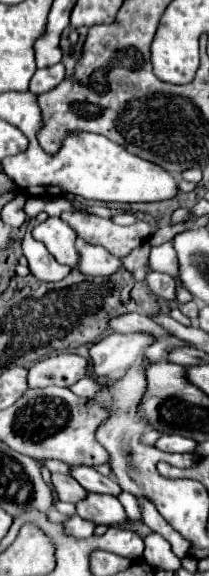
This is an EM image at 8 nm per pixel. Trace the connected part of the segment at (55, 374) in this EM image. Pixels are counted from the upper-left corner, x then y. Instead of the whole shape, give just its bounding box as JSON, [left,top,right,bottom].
[28,353,90,387]

